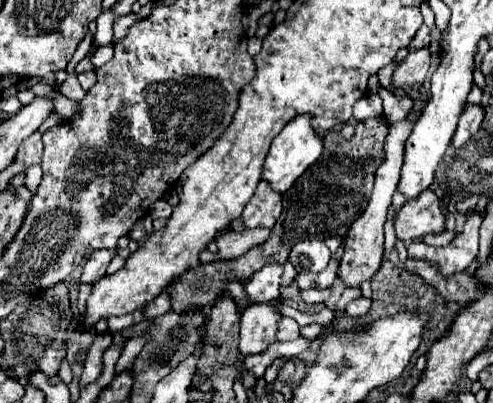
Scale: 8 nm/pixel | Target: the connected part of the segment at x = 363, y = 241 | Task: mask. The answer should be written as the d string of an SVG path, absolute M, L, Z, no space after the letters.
M407 119L393 123L389 129L389 135L385 139L385 161L383 165L375 171L375 189L373 189L373 197L365 209L365 213L351 225L351 229L347 231L345 243L343 243L343 257L341 257L341 265L339 265L339 277L345 283L345 287L359 287L363 281L369 281L381 267L383 263L383 223L387 217L387 207L391 205L391 197L397 189L399 183L399 171L403 165L403 141L409 137L411 133L411 123Z

